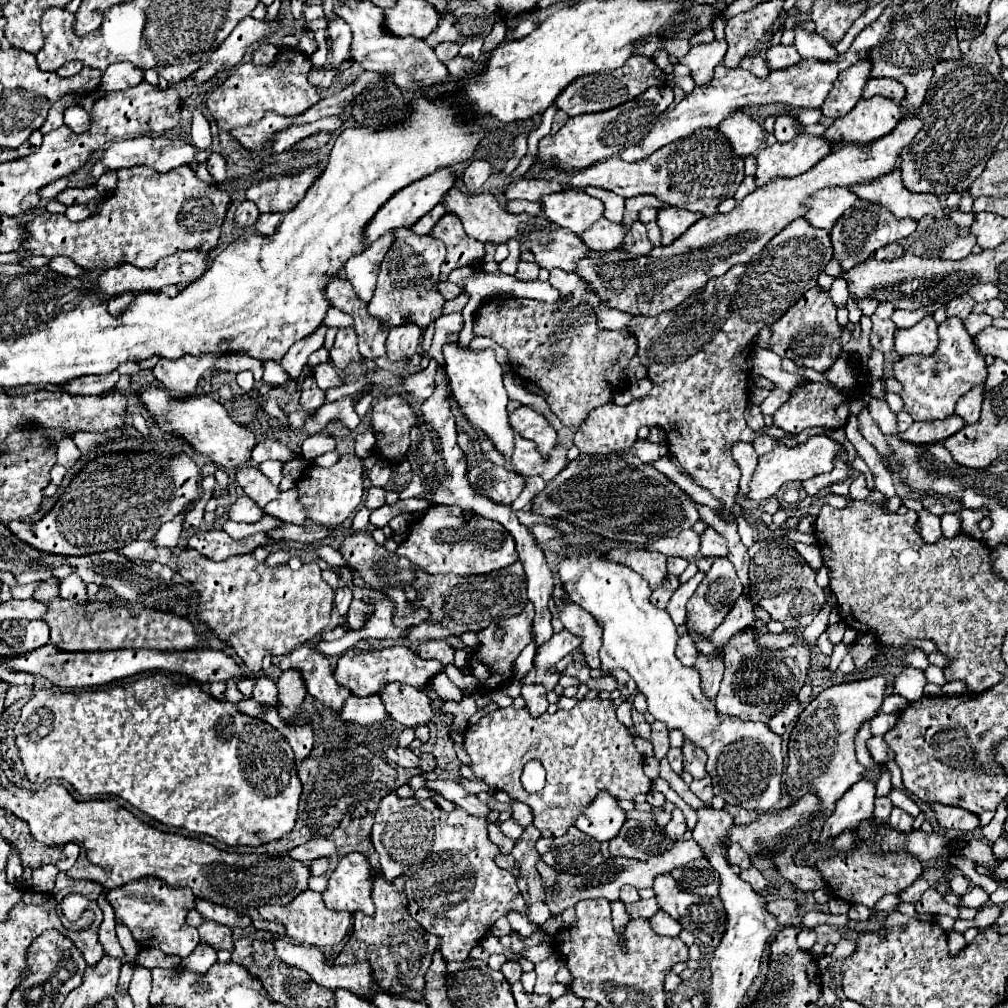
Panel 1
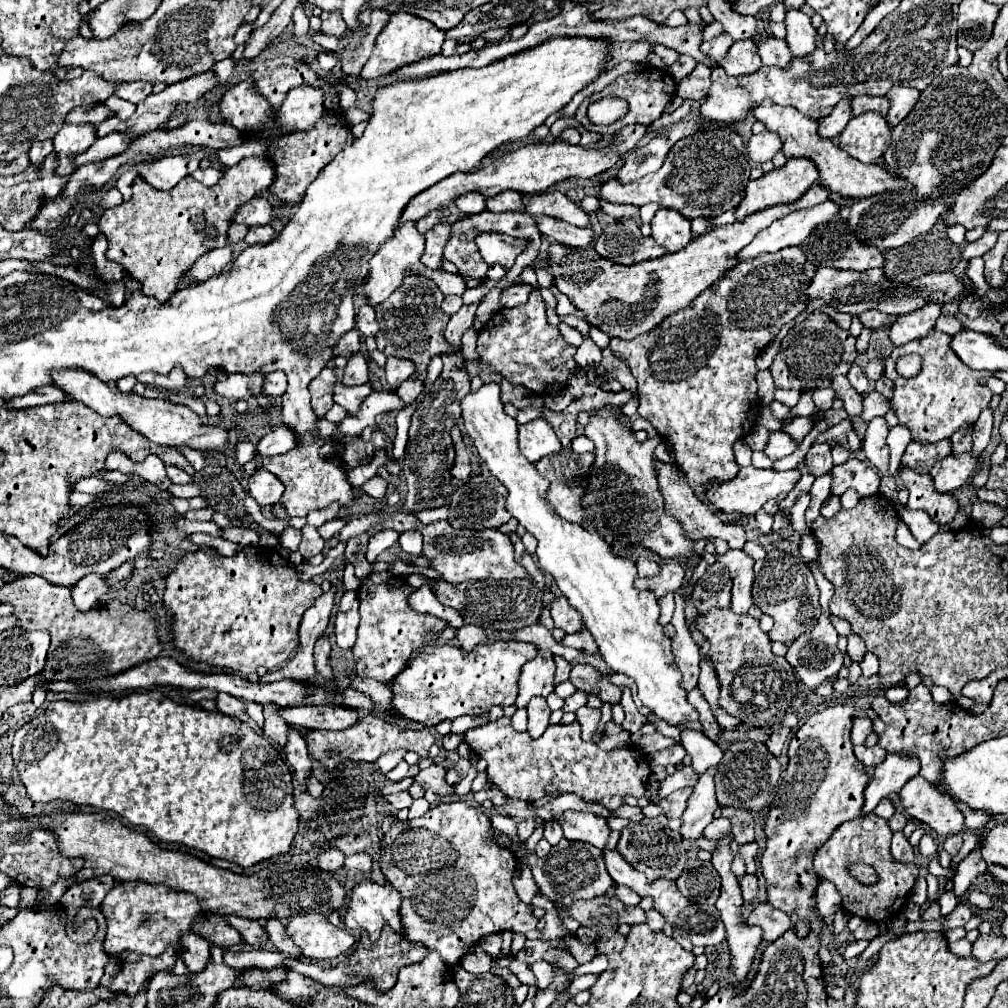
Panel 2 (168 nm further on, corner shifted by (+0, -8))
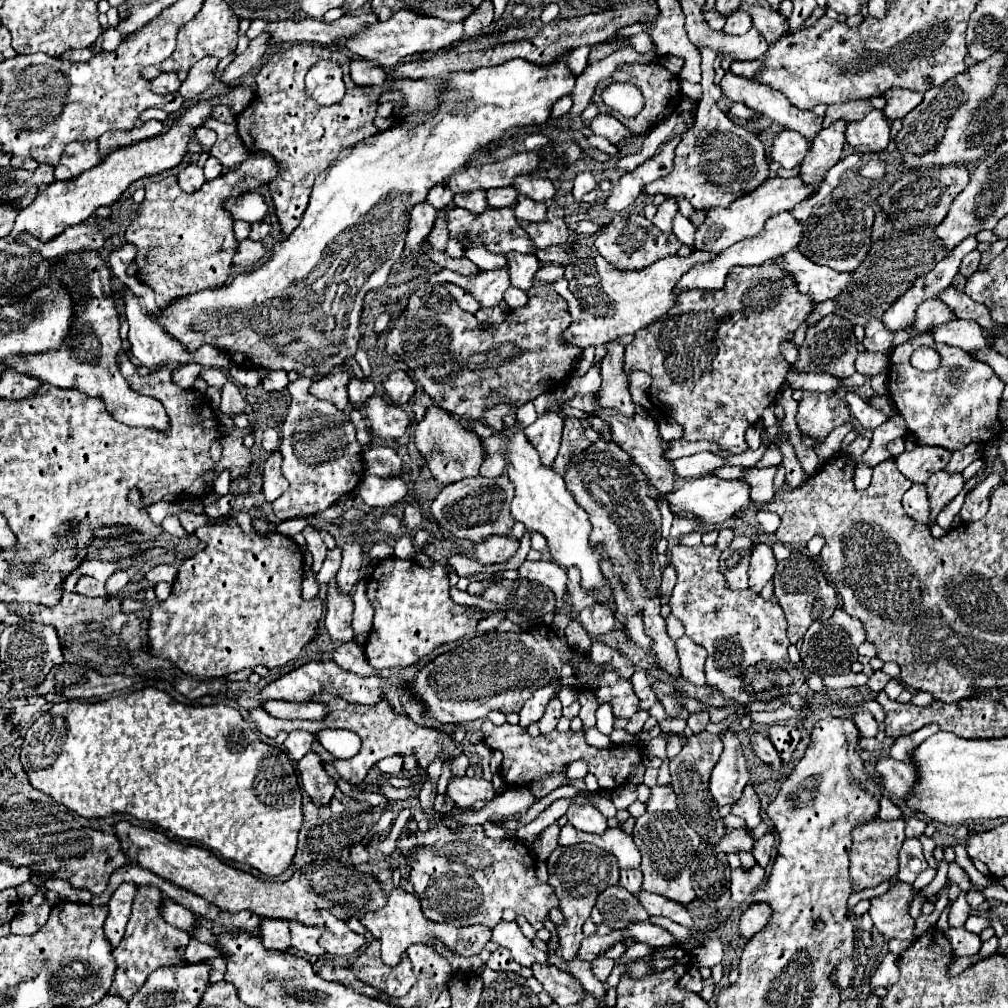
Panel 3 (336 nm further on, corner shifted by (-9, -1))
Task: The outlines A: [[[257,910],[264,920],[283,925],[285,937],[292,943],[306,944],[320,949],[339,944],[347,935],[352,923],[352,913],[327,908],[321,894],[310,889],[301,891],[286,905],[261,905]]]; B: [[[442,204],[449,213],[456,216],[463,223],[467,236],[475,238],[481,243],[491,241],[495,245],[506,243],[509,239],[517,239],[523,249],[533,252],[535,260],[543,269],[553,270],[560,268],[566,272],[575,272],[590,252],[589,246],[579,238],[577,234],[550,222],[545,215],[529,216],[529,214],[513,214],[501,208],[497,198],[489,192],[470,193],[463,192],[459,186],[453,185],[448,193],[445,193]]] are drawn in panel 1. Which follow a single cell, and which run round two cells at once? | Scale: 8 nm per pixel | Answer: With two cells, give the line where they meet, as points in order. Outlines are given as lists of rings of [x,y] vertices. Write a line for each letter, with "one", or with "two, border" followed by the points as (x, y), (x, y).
A: one
B: one

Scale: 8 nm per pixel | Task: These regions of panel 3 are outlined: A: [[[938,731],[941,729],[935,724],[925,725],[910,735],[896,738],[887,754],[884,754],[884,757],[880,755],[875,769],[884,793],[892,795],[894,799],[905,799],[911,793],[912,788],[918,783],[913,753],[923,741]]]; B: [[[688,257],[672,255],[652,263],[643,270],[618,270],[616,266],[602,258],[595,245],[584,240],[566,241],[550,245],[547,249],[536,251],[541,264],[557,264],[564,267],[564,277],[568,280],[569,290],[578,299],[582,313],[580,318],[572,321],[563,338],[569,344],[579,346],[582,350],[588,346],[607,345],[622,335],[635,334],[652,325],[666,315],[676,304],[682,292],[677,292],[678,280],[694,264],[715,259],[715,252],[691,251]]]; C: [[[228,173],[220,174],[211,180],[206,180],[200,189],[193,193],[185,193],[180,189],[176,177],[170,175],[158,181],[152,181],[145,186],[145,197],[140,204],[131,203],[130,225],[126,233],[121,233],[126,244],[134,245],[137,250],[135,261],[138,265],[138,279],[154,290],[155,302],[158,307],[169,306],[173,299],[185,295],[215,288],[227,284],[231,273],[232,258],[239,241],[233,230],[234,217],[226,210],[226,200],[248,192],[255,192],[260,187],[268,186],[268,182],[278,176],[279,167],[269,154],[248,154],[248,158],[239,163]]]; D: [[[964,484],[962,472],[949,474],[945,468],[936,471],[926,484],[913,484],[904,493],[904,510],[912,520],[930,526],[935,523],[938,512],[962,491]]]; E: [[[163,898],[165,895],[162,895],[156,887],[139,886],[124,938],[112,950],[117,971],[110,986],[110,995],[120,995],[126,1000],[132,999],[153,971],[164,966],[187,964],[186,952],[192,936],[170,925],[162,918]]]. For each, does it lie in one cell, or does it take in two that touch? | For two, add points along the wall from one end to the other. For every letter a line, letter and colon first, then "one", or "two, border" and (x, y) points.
A: two, border (887, 755), (898, 760), (913, 763)
B: one
C: one
D: two, border (925, 484), (929, 504), (931, 523)
E: one

